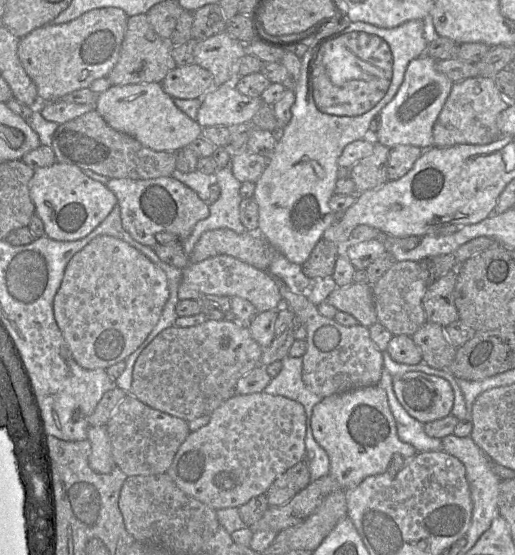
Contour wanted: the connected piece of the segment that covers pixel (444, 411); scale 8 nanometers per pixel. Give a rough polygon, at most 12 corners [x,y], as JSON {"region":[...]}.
{"region":[[396,374],[402,408],[423,424],[451,415],[454,394],[440,377]]}

